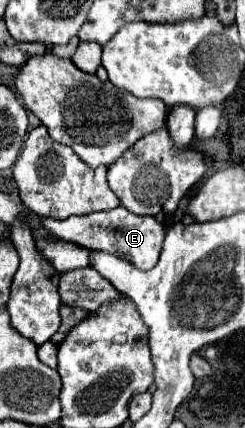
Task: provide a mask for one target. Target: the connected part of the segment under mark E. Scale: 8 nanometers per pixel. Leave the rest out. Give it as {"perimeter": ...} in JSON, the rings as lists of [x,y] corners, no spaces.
{"perimeter":[[[117,206],[107,212],[91,212],[85,216],[69,216],[65,220],[51,220],[41,216],[39,218],[41,228],[49,234],[53,234],[59,240],[69,240],[79,246],[85,246],[89,250],[103,250],[109,254],[115,254],[139,270],[151,270],[159,260],[159,250],[165,238],[163,226],[153,216],[137,216],[131,214],[127,208]]]}

